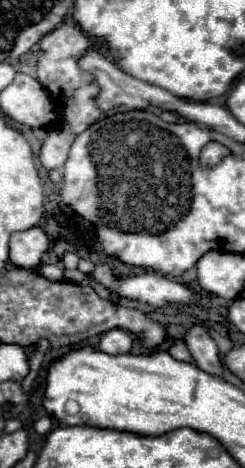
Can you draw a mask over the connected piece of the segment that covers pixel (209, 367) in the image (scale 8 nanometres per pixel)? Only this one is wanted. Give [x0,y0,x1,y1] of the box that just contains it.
[185,324,223,376]

